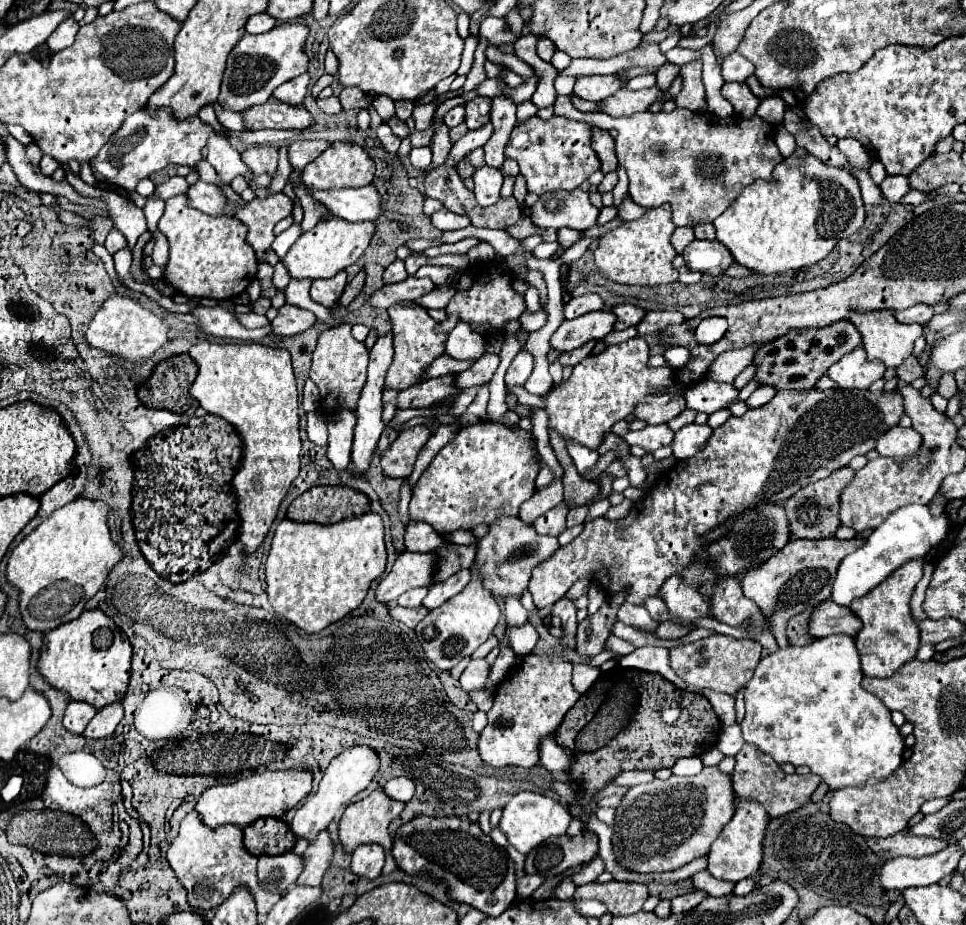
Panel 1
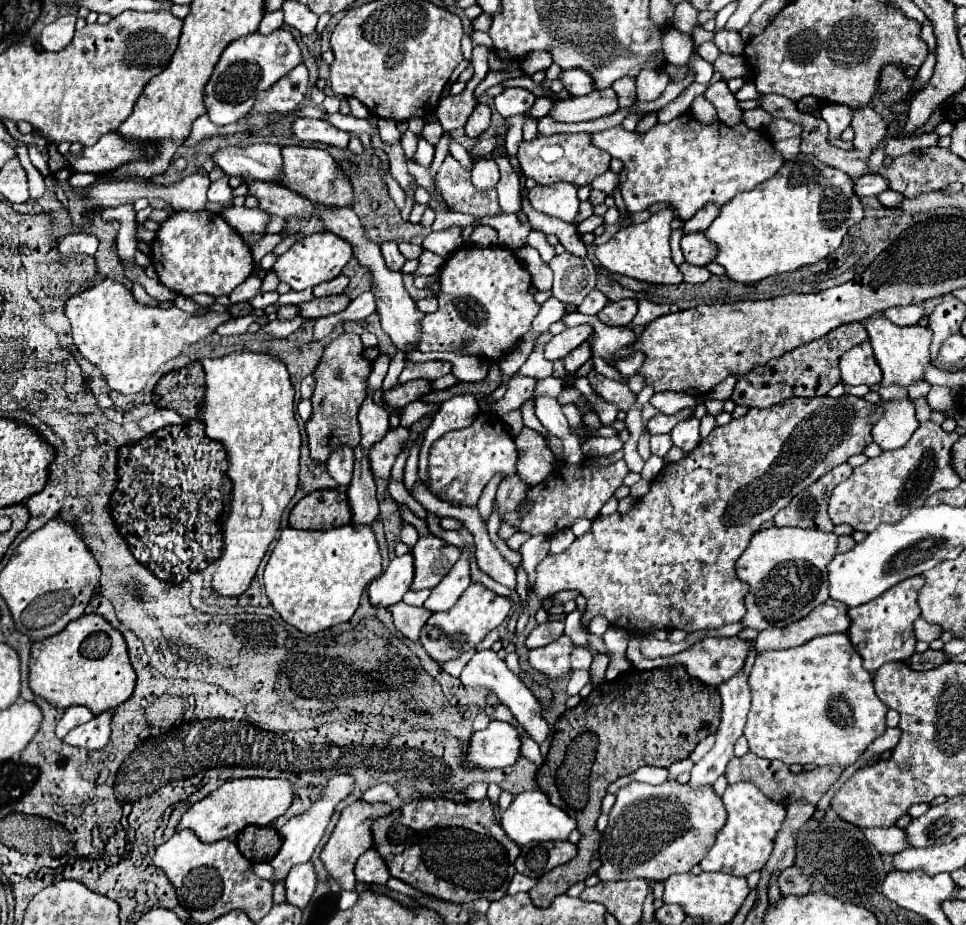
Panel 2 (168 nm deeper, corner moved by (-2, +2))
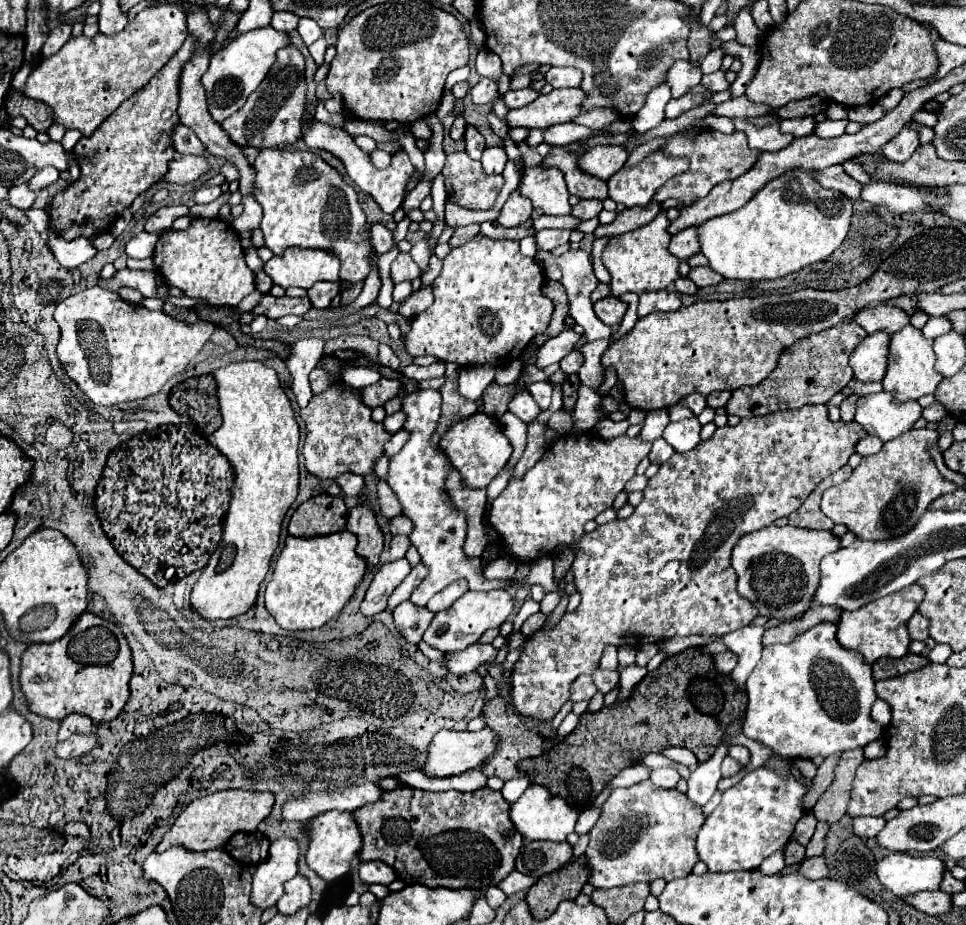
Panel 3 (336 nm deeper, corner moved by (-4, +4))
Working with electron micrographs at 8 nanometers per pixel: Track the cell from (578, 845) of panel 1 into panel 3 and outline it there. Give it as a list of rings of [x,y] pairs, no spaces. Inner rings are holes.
[[[527,842],[523,844],[515,870],[533,878],[543,878],[569,862],[573,848],[567,842]]]

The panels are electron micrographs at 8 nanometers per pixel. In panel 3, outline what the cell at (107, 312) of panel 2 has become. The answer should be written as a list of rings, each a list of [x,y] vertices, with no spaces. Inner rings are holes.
[[[99,286],[87,288],[57,304],[53,318],[61,328],[57,358],[89,402],[113,406],[157,394],[163,384],[183,372],[213,334],[211,322],[183,324],[175,318],[129,304],[119,294]]]

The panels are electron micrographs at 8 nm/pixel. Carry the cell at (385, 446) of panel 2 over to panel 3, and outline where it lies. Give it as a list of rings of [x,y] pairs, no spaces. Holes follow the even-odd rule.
[[[337,382],[327,392],[313,396],[311,402],[299,410],[299,416],[305,422],[305,468],[321,480],[337,478],[345,472],[371,474],[375,458],[383,454],[383,444],[391,438],[391,434],[383,430],[383,424],[371,420],[359,390],[345,382]]]

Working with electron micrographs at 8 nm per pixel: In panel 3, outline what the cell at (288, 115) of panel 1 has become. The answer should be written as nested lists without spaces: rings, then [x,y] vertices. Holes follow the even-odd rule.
[[[315,120],[315,122],[311,122],[309,132],[303,134],[303,140],[305,140],[305,144],[307,144],[309,148],[321,148],[321,150],[331,152],[335,158],[339,158],[339,160],[343,162],[349,178],[351,178],[363,192],[371,194],[383,212],[393,214],[393,212],[401,206],[401,202],[403,202],[403,198],[405,198],[405,194],[407,194],[407,184],[409,184],[409,180],[411,180],[411,176],[413,176],[413,172],[415,172],[415,168],[413,168],[413,164],[411,164],[411,160],[409,160],[409,156],[407,156],[405,150],[395,152],[393,158],[391,158],[391,164],[381,170],[381,168],[375,168],[375,166],[371,164],[369,154],[363,152],[343,128],[335,128],[335,126],[329,126],[329,124],[321,124],[321,122]]]

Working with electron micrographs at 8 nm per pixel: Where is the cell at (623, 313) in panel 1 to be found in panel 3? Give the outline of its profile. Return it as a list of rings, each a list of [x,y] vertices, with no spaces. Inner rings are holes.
[[[607,296],[607,298],[599,300],[599,302],[595,302],[595,304],[593,304],[593,310],[595,310],[597,318],[599,318],[603,324],[607,324],[607,326],[617,326],[617,324],[621,324],[623,314],[627,312],[627,304],[623,304],[623,302],[621,302],[619,298],[615,298],[615,296]]]

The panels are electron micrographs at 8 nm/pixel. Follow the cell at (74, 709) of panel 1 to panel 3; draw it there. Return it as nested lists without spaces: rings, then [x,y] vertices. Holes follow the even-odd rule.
[[[69,714],[67,718],[61,720],[59,740],[67,740],[73,734],[91,734],[91,732],[93,732],[93,722],[87,716]]]

